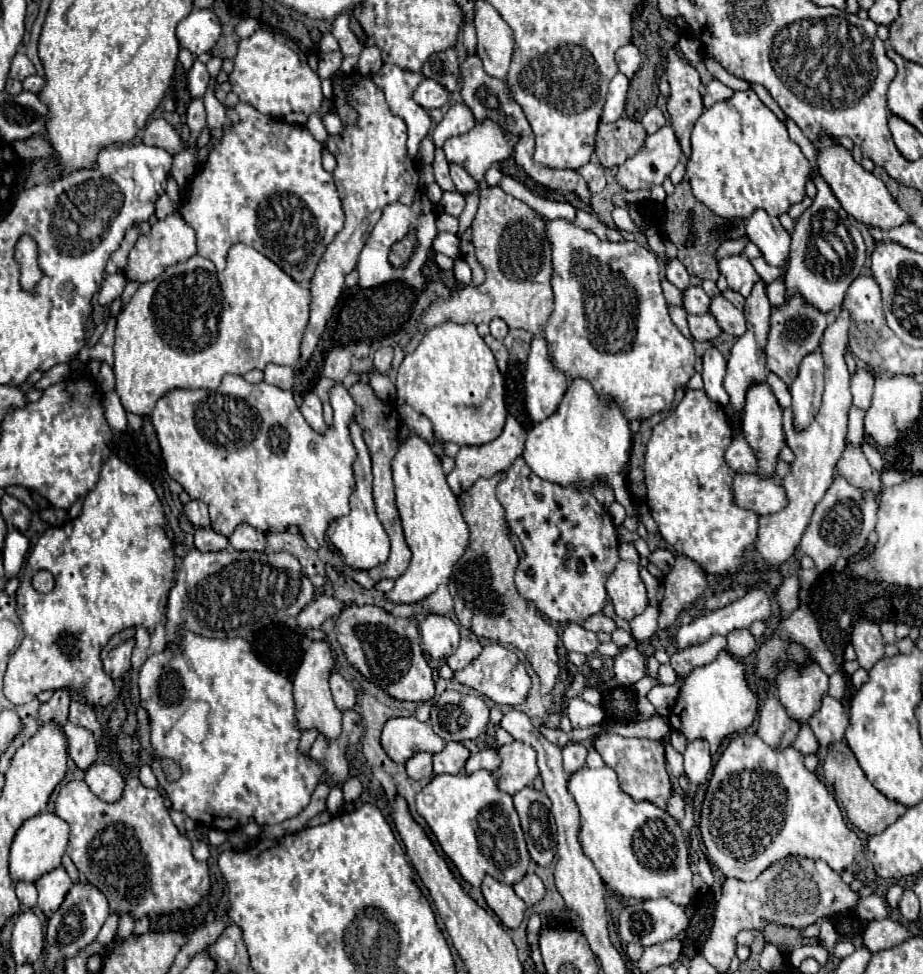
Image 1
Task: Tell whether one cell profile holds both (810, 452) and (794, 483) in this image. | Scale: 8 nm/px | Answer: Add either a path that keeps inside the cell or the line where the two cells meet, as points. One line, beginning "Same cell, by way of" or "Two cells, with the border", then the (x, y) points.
Same cell, by way of (804, 469)

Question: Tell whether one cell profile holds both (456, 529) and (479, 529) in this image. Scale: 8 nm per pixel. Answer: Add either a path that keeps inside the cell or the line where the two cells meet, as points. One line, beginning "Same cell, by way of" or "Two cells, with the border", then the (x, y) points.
Two cells, with the border (449, 585), (454, 564), (464, 555), (470, 537), (470, 531), (466, 522), (464, 522), (457, 495)

